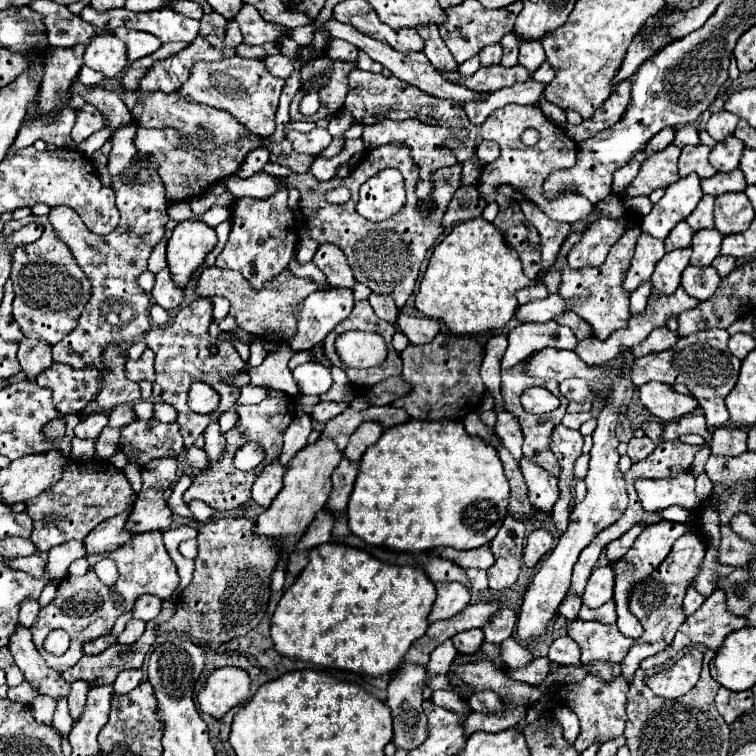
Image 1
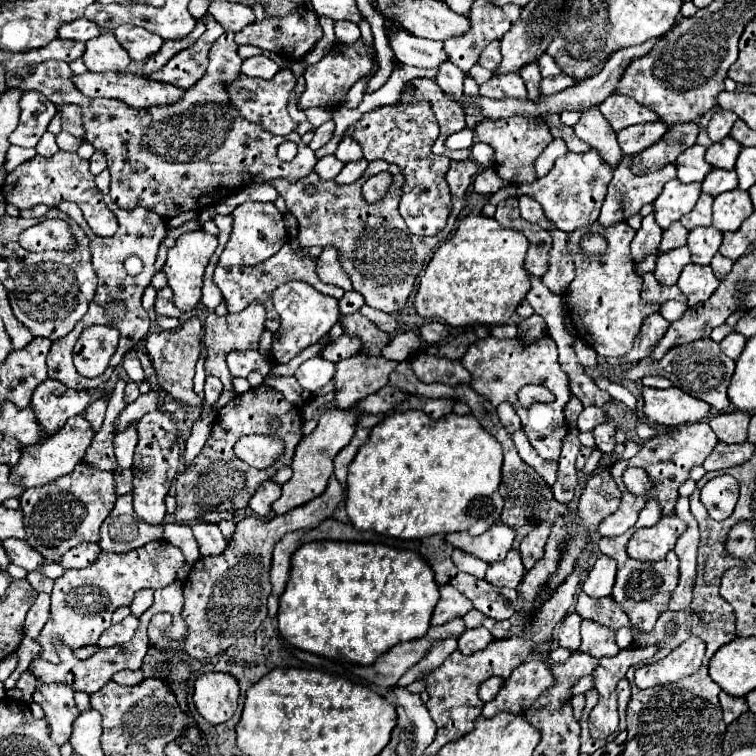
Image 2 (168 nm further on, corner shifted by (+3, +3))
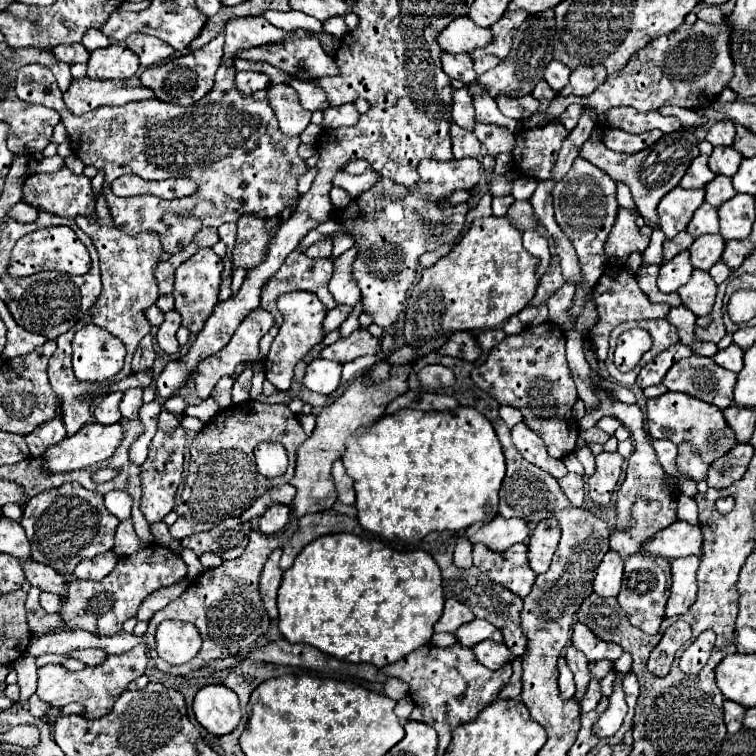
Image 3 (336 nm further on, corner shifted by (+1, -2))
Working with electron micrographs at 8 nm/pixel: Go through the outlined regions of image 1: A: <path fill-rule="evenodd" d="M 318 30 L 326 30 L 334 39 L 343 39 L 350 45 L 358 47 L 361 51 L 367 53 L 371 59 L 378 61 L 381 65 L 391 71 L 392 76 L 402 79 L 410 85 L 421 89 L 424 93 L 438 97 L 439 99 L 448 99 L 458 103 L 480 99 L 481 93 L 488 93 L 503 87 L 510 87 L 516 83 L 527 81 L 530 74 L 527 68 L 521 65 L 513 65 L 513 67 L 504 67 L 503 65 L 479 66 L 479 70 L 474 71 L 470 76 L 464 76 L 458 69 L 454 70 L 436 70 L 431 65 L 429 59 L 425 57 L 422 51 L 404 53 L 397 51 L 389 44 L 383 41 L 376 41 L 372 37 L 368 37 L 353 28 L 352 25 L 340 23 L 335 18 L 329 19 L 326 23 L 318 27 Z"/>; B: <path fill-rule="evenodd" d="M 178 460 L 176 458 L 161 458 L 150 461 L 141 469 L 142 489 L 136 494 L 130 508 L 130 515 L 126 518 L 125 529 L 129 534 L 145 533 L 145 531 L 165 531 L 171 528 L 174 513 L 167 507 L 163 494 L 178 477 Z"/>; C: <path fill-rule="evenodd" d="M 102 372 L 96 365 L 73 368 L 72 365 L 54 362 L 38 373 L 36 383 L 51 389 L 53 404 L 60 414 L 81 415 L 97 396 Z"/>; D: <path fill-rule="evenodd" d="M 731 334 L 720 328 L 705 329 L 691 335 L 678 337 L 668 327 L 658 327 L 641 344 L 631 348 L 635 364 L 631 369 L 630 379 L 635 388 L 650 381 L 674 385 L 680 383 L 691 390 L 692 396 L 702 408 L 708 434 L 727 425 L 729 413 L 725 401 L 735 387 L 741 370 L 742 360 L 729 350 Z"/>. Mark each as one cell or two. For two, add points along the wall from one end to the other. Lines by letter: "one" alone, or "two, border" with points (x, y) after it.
A: two, border (438, 70), (446, 80), (465, 86), (479, 94)
B: one
C: one
D: two, border (678, 337), (671, 348), (660, 352), (650, 352), (636, 358)

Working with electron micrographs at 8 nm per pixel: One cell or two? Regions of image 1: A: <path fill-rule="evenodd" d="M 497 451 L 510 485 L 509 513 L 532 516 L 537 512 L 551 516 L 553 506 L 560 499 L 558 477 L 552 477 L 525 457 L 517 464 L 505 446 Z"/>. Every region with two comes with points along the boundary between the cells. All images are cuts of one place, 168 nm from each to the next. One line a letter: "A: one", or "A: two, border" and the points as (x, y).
A: two, border (520, 464), (519, 471), (524, 479), (527, 499), (535, 511)

